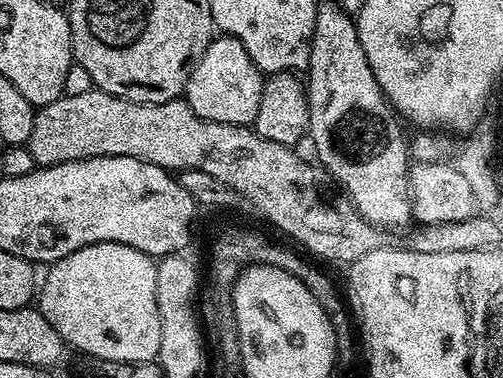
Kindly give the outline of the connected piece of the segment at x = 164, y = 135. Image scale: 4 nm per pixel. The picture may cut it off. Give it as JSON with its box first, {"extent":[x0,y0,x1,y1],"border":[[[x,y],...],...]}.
{"extent":[27,87,389,263],"border":[[[95,87],[86,91],[86,95],[62,96],[54,103],[37,108],[27,146],[40,167],[67,161],[85,161],[91,157],[133,157],[169,171],[204,171],[206,175],[214,175],[214,179],[222,179],[222,183],[230,186],[243,200],[245,197],[250,204],[256,205],[257,211],[270,224],[277,225],[286,236],[293,237],[301,250],[309,249],[313,258],[321,257],[324,261],[351,263],[389,244],[389,234],[379,225],[372,225],[360,216],[351,204],[327,205],[324,202],[323,195],[316,190],[315,179],[308,174],[307,163],[296,158],[297,150],[293,146],[264,141],[247,125],[214,123],[210,119],[201,119],[194,115],[192,108],[183,99],[166,103],[134,103]]]}

